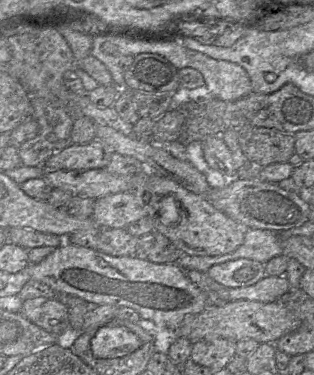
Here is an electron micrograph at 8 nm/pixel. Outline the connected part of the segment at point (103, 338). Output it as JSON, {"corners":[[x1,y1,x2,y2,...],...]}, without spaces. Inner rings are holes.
{"corners":[[103,324,96,328,91,340,95,358,112,359,127,356,141,346,141,340,125,327]]}

